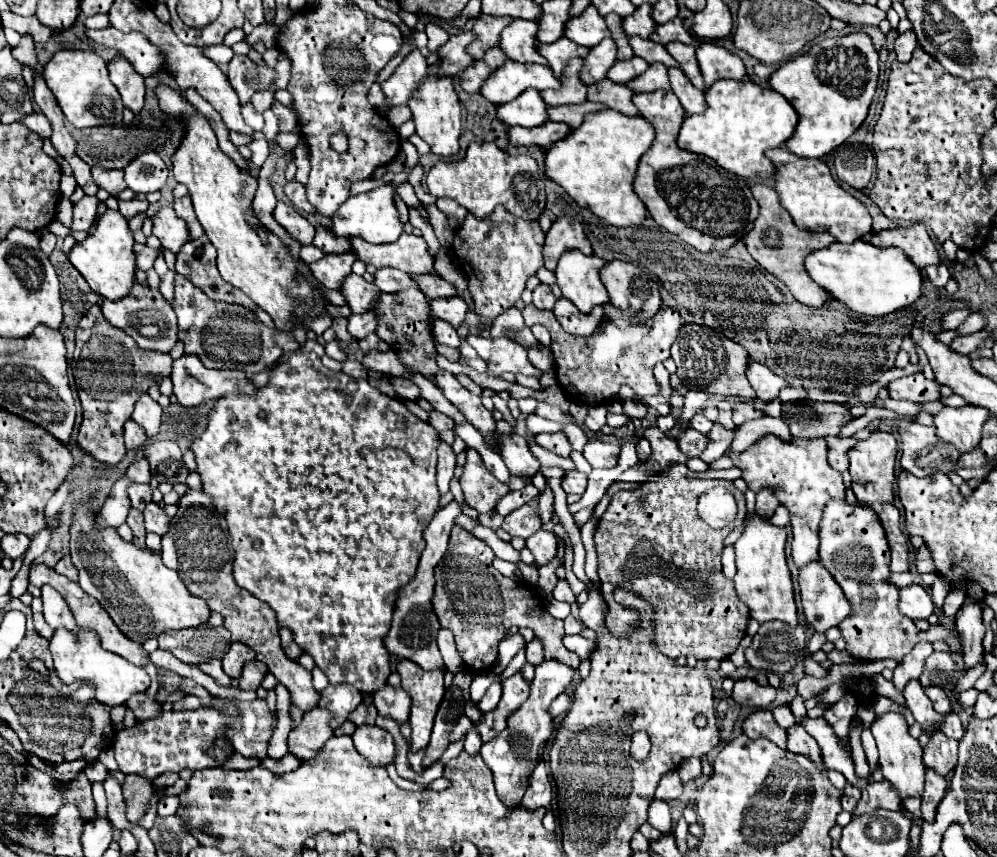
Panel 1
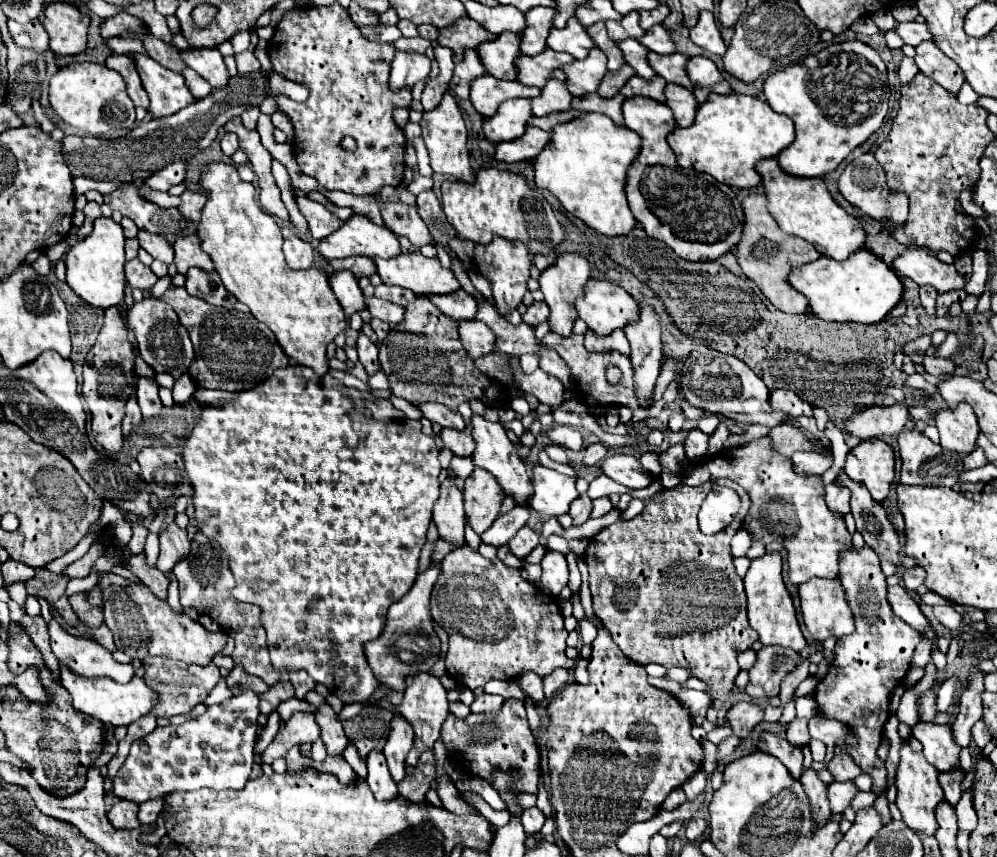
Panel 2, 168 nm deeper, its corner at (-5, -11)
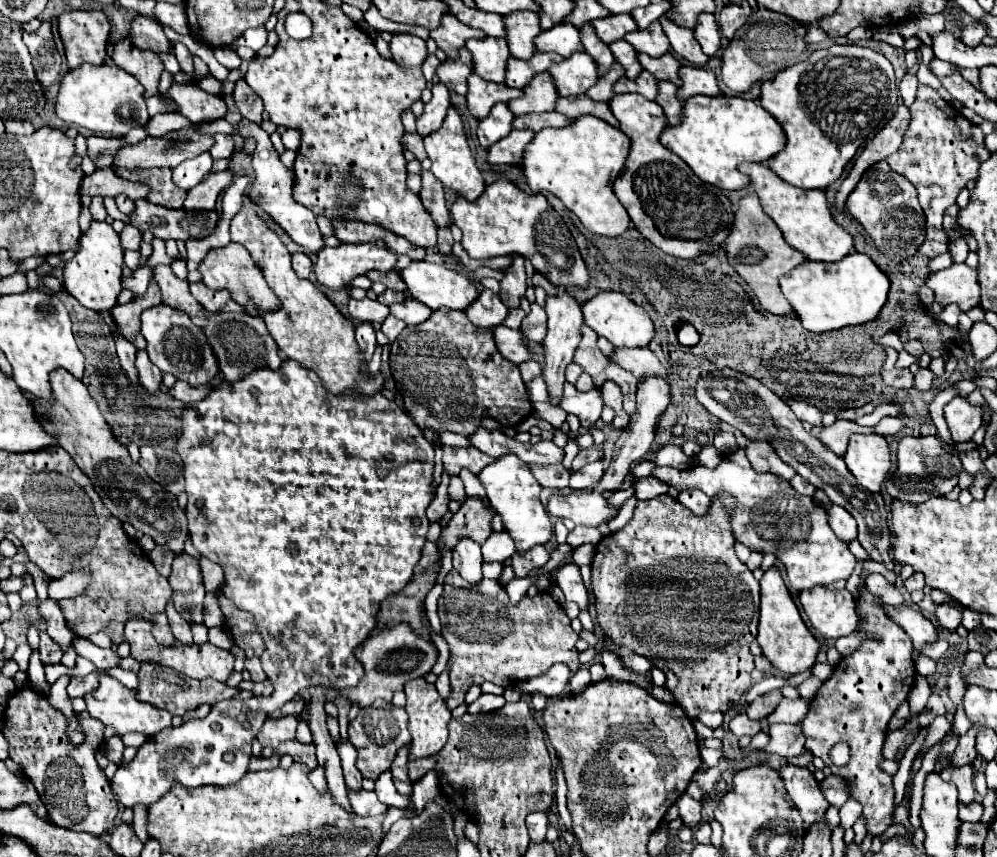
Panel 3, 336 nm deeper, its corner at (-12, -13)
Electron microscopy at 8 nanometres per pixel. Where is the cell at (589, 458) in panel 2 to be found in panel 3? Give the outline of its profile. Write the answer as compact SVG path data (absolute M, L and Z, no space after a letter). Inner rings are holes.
M604 458L593 463L588 463L578 473L572 473L572 477L570 477L570 489L584 491L584 489L592 489L592 485L598 484L604 474L603 461Z

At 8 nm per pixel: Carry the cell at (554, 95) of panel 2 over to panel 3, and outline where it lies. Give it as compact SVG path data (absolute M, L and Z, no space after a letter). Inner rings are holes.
M548 71L538 73L532 77L532 81L522 89L524 95L518 99L508 101L508 109L512 109L514 115L524 115L524 113L544 113L544 111L554 111L556 105L556 89L554 81Z

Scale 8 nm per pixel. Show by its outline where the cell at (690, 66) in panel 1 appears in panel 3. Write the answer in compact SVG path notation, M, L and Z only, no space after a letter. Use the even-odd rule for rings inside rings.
M642 53L638 55L638 63L642 65L642 69L650 71L656 79L664 79L680 85L680 77L678 77L680 61L672 53L664 53L662 57L650 57Z

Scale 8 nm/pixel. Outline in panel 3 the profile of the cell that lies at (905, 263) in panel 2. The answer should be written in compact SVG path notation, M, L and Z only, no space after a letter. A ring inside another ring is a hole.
M954 263L926 277L926 285L934 289L938 303L942 307L956 303L964 313L980 305L980 283L978 271L970 269L966 263Z

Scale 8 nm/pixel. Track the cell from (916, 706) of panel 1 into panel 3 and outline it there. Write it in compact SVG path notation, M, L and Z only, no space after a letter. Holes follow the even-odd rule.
M944 765L944 769L940 771L940 777L944 781L948 781L948 783L954 783L958 787L960 803L968 805L968 803L972 803L976 799L972 765L964 765L964 767L956 767L956 769L948 769L948 765Z

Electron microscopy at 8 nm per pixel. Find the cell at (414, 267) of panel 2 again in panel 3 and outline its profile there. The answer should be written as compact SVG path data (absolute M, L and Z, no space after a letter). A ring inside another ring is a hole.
M412 261L408 269L402 271L402 279L408 285L408 295L414 297L416 301L422 301L424 305L428 305L430 309L440 309L440 307L448 307L448 309L458 309L464 311L470 303L476 301L478 297L478 289L476 285L462 273L456 273L452 269L446 269L444 265L434 265L428 261Z

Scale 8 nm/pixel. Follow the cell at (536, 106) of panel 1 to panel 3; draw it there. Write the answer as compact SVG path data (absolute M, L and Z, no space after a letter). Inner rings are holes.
M496 103L490 109L490 115L478 123L478 131L476 131L478 143L486 149L492 143L506 137L512 131L512 119L514 119L514 115L506 107L506 103Z

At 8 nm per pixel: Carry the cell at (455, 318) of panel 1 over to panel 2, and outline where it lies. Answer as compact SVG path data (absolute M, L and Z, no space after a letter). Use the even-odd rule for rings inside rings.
M463 319L463 321L457 321L457 325L459 325L459 337L463 343L463 349L467 351L469 357L477 359L495 349L495 335L485 323L475 319L469 319L469 321Z

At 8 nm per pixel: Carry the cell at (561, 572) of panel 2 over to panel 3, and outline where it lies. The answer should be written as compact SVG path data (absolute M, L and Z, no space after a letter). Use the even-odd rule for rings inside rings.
M564 565L556 571L556 585L564 591L566 601L574 601L580 609L588 609L588 591L580 577L578 565Z

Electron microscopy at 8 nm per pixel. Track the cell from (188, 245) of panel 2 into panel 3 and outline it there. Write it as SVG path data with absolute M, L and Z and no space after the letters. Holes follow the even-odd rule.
M228 243L222 249L212 249L208 251L206 259L200 263L200 273L202 273L202 283L210 289L226 289L230 297L250 315L262 315L266 311L278 311L280 299L272 293L268 287L262 271L256 267L254 259L250 253L240 245L240 243Z

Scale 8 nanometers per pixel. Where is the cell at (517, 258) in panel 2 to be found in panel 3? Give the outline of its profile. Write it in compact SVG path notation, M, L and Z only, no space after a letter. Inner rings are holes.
M512 257L514 265L506 269L504 279L500 281L500 299L508 309L516 309L520 305L520 299L526 293L526 273L524 273L524 259L522 257Z

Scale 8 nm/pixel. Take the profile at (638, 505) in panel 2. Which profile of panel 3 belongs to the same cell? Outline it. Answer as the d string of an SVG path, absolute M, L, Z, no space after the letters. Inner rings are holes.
M576 527L576 529L568 535L566 543L568 543L572 549L576 549L576 547L586 545L586 543L598 543L598 539L600 539L598 529L584 529L584 527Z

